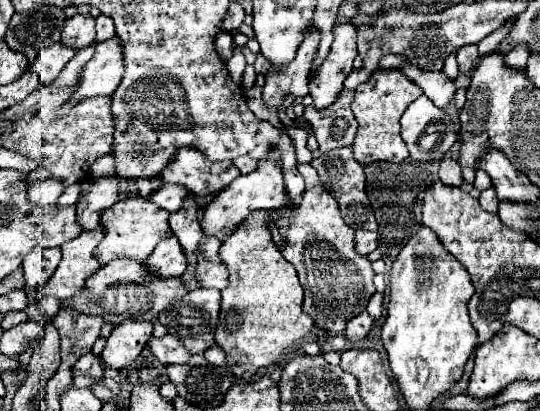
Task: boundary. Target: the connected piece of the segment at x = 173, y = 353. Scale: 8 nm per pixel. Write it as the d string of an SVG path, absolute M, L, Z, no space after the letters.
M166 334L162 338L150 336L148 348L162 364L184 364L190 358L190 352L182 346L182 342L170 334Z

